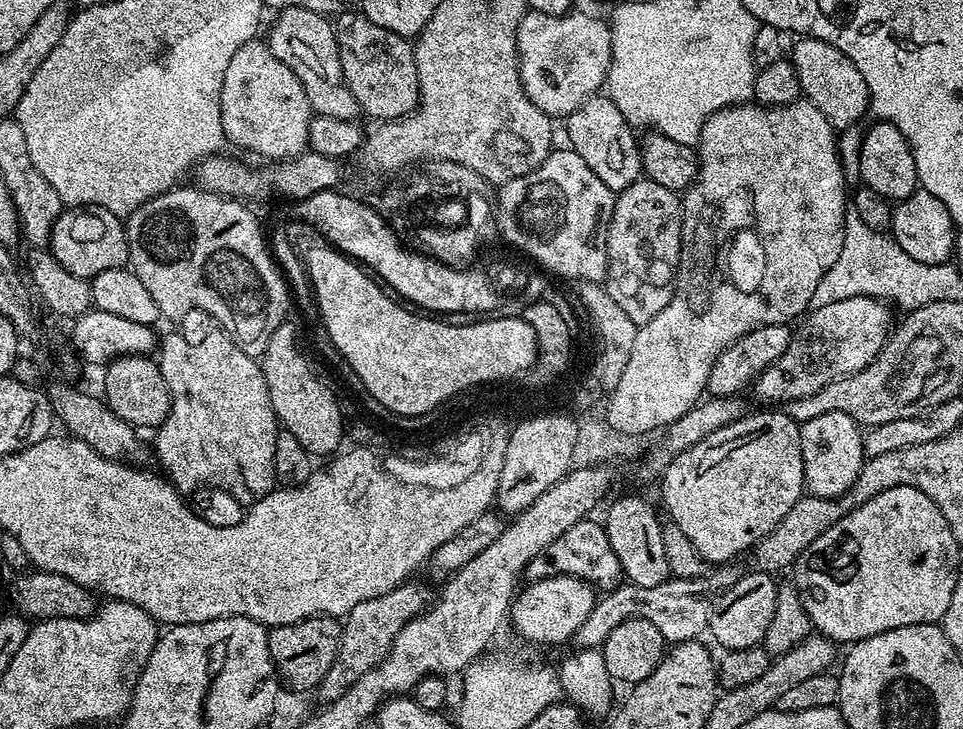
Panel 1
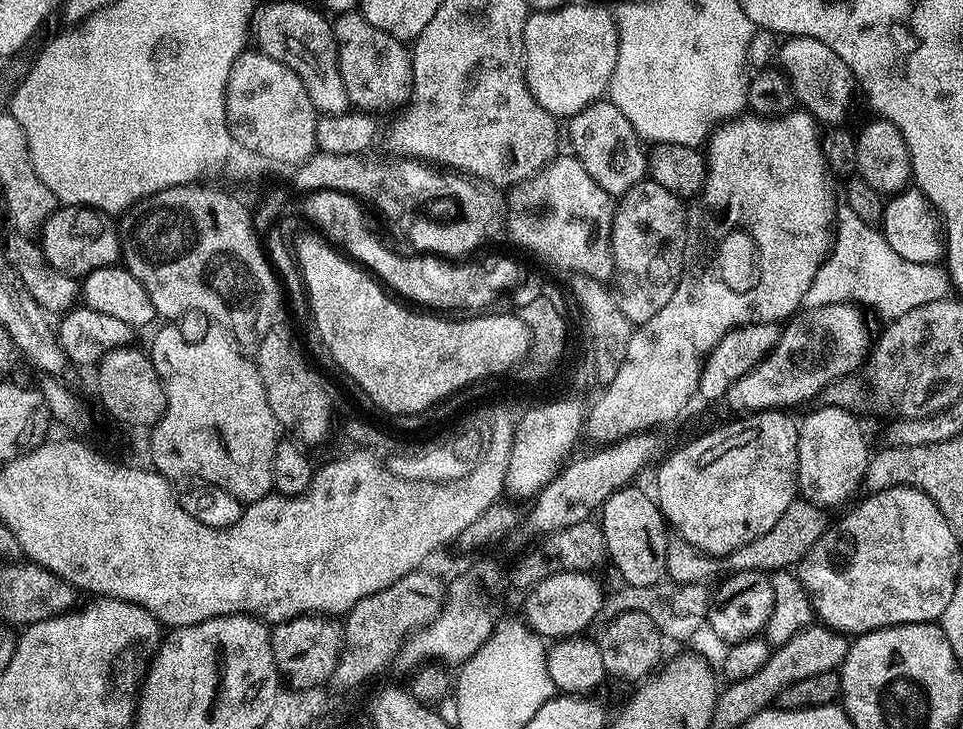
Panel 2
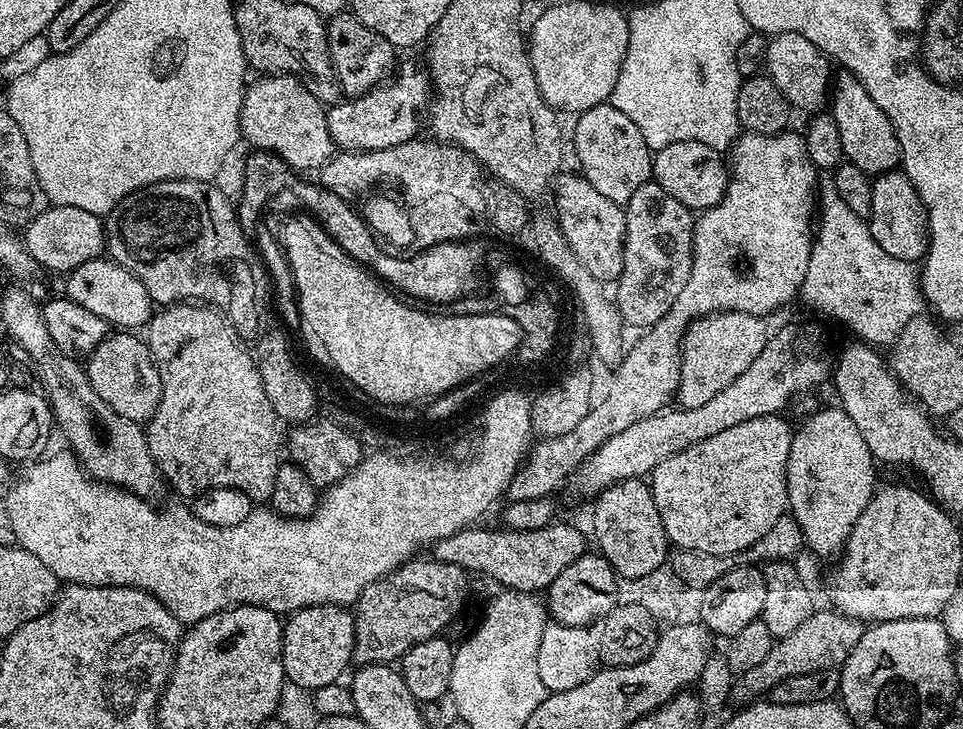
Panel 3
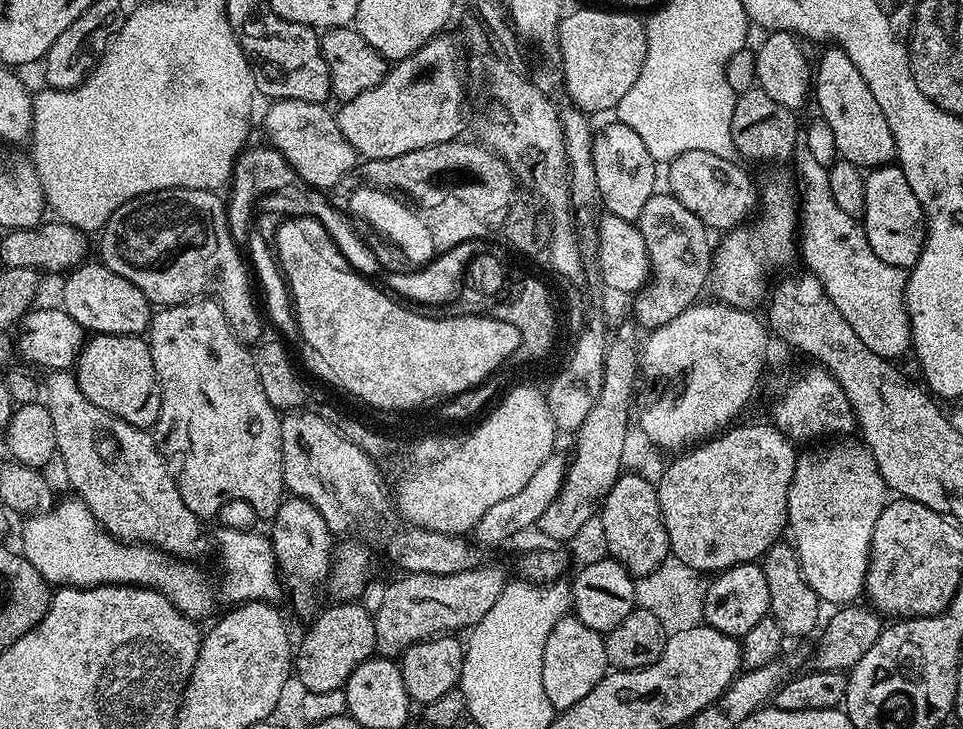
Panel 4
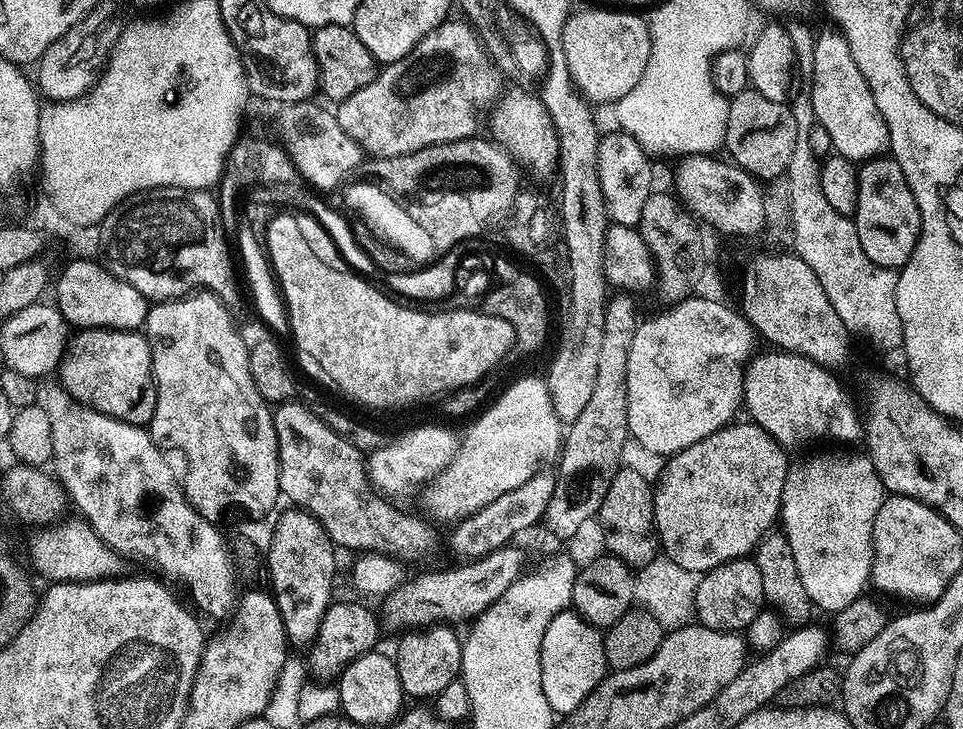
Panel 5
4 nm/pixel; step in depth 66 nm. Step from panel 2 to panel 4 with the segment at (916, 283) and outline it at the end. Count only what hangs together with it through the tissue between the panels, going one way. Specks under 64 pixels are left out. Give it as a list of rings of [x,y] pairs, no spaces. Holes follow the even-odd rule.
[[[802,138],[797,139],[792,160],[796,162],[800,184],[798,242],[807,271],[818,279],[835,309],[874,354],[884,359],[897,359],[896,356],[907,353],[911,347],[911,328],[904,306],[905,269],[882,262],[870,250],[861,221],[838,208],[830,193],[828,168],[814,159]]]

